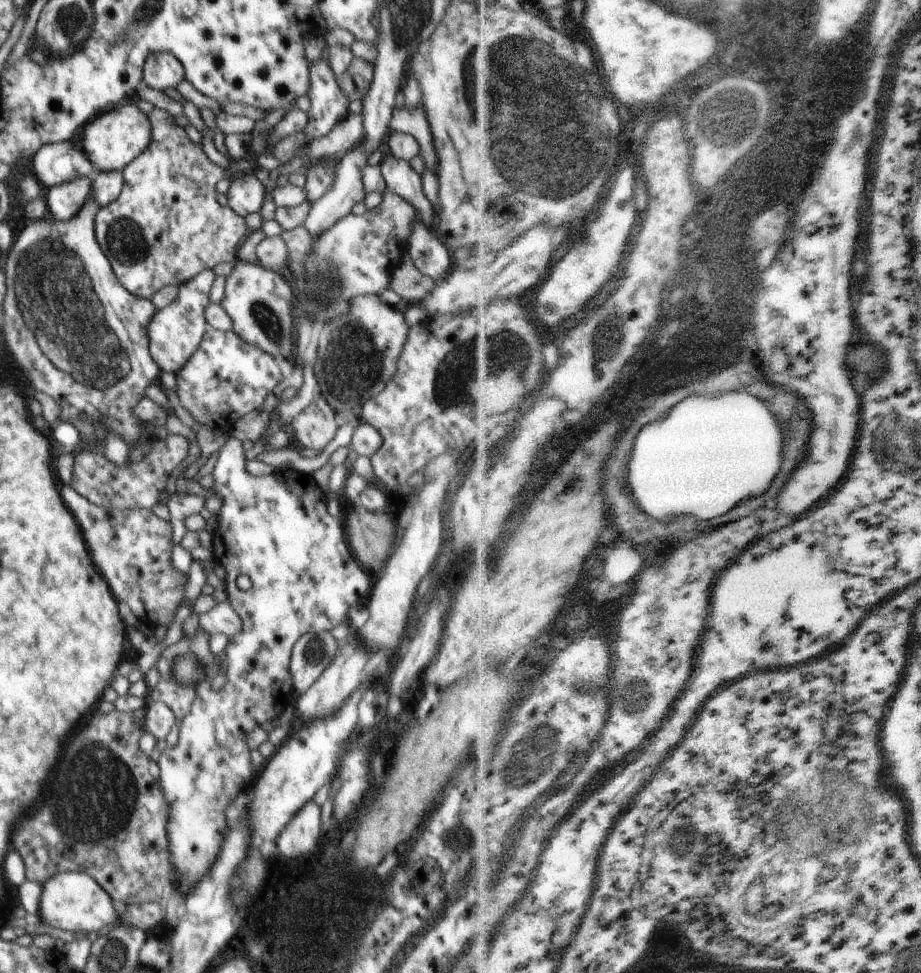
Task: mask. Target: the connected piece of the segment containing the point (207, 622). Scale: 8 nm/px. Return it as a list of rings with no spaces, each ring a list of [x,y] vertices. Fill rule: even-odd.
[[[227,600],[217,603],[212,610],[206,612],[206,614],[199,614],[199,616],[199,628],[209,636],[223,634],[230,639],[241,632],[240,618]]]

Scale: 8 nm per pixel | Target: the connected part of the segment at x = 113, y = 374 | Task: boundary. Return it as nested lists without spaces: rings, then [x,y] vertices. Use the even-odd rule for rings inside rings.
[[[89,198],[84,206],[78,211],[76,216],[68,218],[68,220],[36,220],[30,222],[24,227],[24,230],[15,237],[13,245],[8,253],[6,260],[6,266],[4,266],[4,274],[6,279],[6,286],[8,292],[6,292],[6,298],[4,298],[4,326],[2,326],[2,332],[4,332],[4,340],[8,344],[8,352],[10,356],[16,360],[16,364],[20,366],[20,370],[24,376],[28,376],[28,382],[40,390],[52,396],[59,403],[59,416],[64,422],[72,423],[76,429],[80,432],[81,442],[80,446],[76,446],[74,474],[72,476],[71,488],[78,492],[83,498],[86,498],[90,503],[102,506],[108,509],[152,509],[159,502],[160,493],[172,486],[174,476],[178,471],[180,462],[183,462],[188,456],[190,442],[188,438],[184,436],[168,434],[166,440],[157,440],[156,438],[149,440],[151,442],[151,450],[148,455],[145,455],[141,462],[130,463],[129,460],[122,466],[115,466],[110,460],[108,460],[103,454],[104,439],[107,436],[107,429],[110,428],[113,432],[121,436],[125,443],[129,446],[135,445],[139,440],[139,434],[141,433],[141,426],[144,422],[140,420],[134,414],[134,407],[144,397],[146,389],[152,384],[159,383],[161,368],[154,362],[149,350],[150,340],[148,338],[148,324],[152,320],[152,316],[158,312],[158,309],[151,300],[138,298],[135,294],[130,294],[129,290],[126,290],[122,284],[120,284],[119,278],[114,274],[112,268],[110,268],[110,262],[104,254],[104,251],[100,248],[98,241],[96,240],[94,221],[98,210],[100,210],[100,204],[94,202],[94,198]]]

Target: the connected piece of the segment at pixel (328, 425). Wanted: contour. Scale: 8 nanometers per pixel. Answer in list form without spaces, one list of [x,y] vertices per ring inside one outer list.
[[[322,396],[306,406],[292,420],[294,445],[300,448],[323,450],[335,437],[339,428],[335,422],[337,409]]]

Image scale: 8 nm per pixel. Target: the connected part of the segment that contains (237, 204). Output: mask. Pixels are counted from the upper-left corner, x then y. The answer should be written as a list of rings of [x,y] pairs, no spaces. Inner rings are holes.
[[[244,174],[232,180],[227,192],[228,206],[241,217],[260,212],[265,200],[265,186],[255,174]]]

